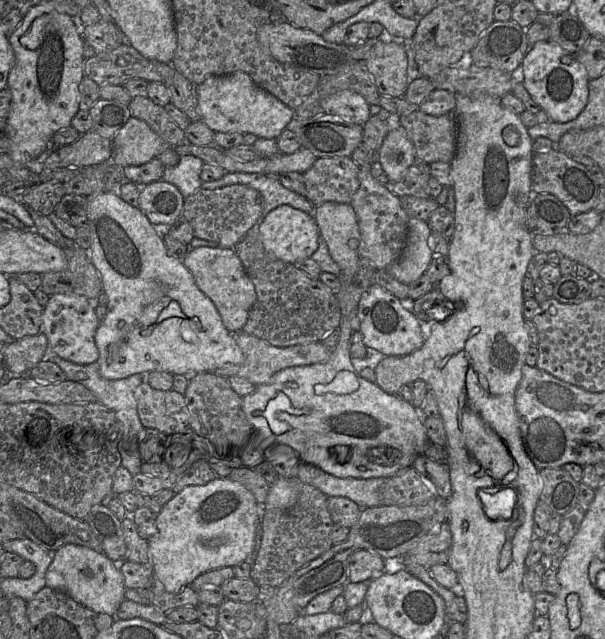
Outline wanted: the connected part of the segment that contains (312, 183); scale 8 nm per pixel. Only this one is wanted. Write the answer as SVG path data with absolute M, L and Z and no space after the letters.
M351 157L318 158L303 173L305 197L314 206L324 202L350 204L359 188L359 169Z

